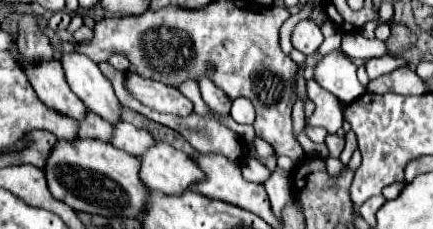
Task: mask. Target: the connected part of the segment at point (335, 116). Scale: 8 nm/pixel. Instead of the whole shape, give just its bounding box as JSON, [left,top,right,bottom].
[308,80,343,133]

